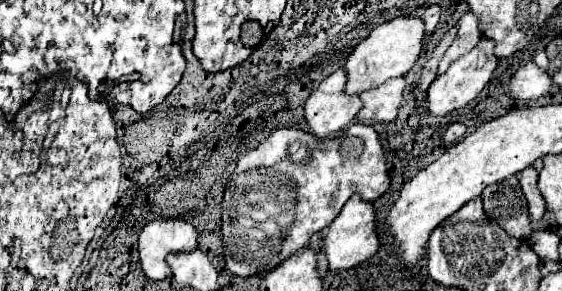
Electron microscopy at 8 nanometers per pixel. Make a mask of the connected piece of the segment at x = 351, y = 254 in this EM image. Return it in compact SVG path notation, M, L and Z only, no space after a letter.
M352 195L346 205L342 207L340 215L330 223L326 237L324 237L324 249L328 257L330 271L338 269L350 269L366 259L370 259L380 249L380 239L376 233L376 209L374 203L362 201L360 195Z

